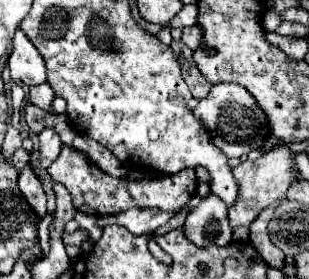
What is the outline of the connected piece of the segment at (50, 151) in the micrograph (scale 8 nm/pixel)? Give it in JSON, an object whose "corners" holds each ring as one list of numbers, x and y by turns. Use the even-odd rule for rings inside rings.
{"corners":[[45,129,39,135,39,163,41,169,47,169,61,151,61,139,53,129]]}

